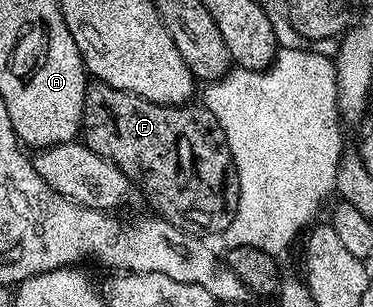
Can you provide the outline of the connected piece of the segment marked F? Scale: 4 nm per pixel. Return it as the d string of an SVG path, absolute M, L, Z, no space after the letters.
M93 81L85 88L85 112L81 114L81 125L83 128L83 142L86 147L90 147L99 157L110 159L118 169L128 177L130 184L141 186L141 191L145 194L145 199L154 207L156 214L165 219L171 225L183 229L188 235L198 237L210 237L209 235L220 236L228 226L231 225L232 218L235 217L237 202L240 197L239 177L236 167L233 164L231 149L228 148L227 137L224 136L223 129L220 128L219 121L215 115L208 111L204 105L166 105L163 103L152 103L135 93L127 93L123 89L115 89L111 85L100 81Z

